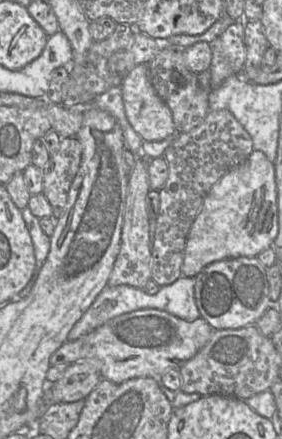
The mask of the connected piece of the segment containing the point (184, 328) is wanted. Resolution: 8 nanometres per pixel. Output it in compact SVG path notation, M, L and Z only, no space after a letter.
M146 308L119 315L97 327L90 333L74 341L66 341L50 357L50 366L59 364L73 364L82 359L96 360L100 364L102 378L114 383L121 383L137 377L160 378L169 369L179 370L189 359L209 341L214 329L209 323L199 317L188 322L173 316L163 310Z

